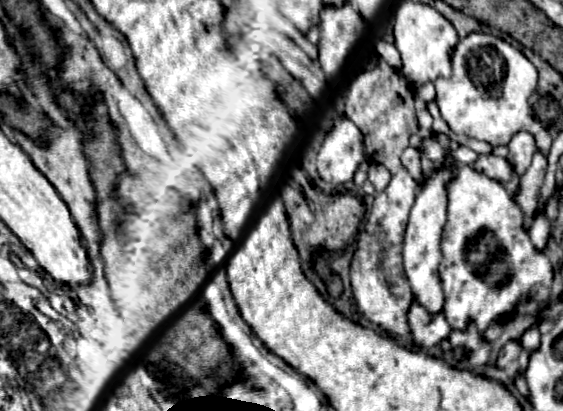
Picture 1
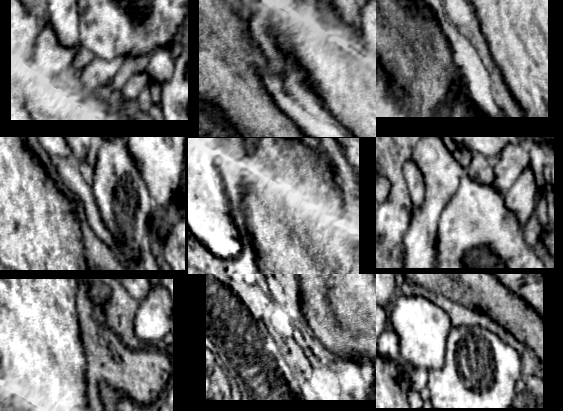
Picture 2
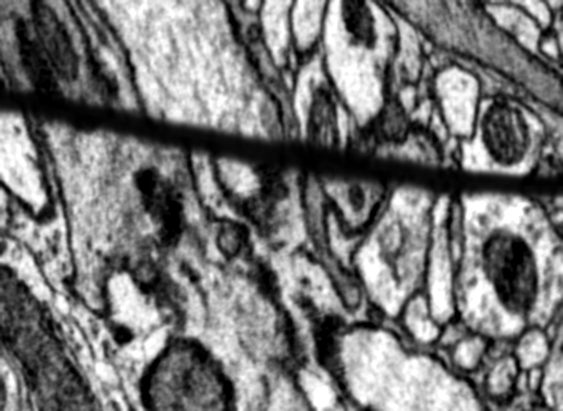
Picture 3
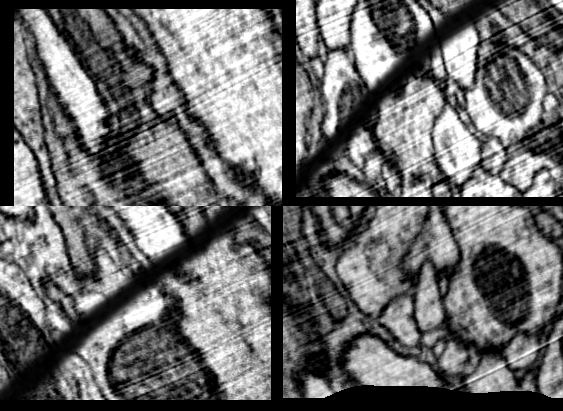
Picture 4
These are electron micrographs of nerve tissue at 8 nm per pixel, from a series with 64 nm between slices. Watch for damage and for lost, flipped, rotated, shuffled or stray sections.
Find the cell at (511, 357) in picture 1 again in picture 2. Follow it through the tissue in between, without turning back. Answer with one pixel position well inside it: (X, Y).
(135, 86)

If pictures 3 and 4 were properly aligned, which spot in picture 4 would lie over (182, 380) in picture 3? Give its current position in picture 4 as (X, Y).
(155, 366)

